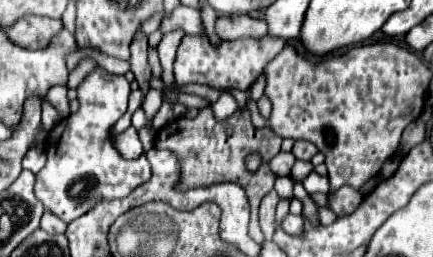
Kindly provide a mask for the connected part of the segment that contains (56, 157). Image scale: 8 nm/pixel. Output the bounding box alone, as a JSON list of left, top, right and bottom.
[35,66,149,222]

